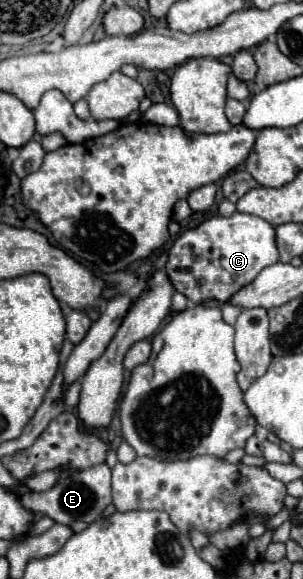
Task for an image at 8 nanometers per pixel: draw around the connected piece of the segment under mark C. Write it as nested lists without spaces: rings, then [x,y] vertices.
[[[234,212],[232,216],[212,216],[208,220],[204,220],[202,224],[198,224],[196,228],[190,228],[186,232],[182,232],[176,242],[170,248],[170,258],[166,264],[166,272],[174,284],[174,288],[178,292],[182,292],[190,304],[198,304],[204,300],[218,300],[218,302],[228,302],[240,288],[244,288],[246,284],[250,284],[258,272],[266,266],[272,266],[280,260],[278,256],[278,248],[276,248],[276,240],[274,240],[274,228],[252,214],[242,214],[242,212]]]

